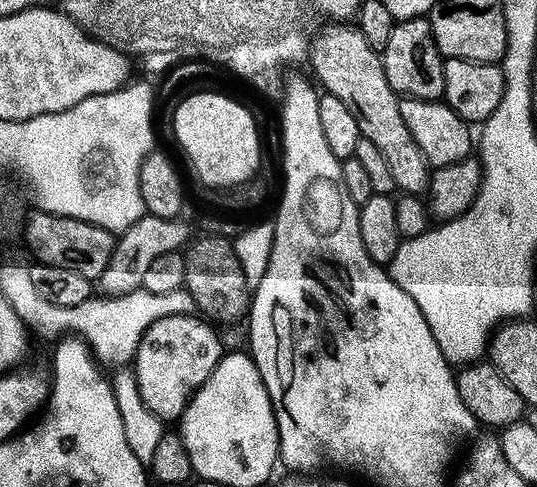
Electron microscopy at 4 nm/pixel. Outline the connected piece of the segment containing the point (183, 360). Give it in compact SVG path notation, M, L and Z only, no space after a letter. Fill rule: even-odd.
M188 314L164 317L145 330L136 348L133 369L145 407L162 422L182 417L187 403L224 356L225 347L210 326L206 319Z

